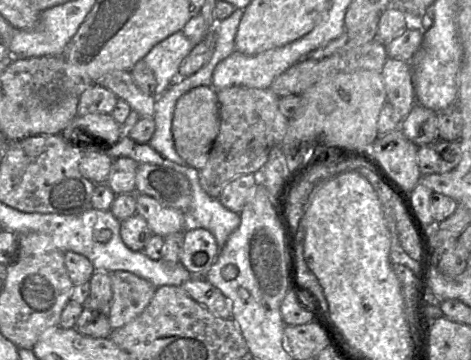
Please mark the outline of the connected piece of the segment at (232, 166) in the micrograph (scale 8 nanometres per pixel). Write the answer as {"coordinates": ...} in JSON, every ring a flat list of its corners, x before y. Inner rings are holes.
{"coordinates":[[232,86,217,90,219,101,220,130,213,150,205,167,199,171,200,185,206,194,217,198,224,186,235,177,254,174,258,175,267,162,270,151,282,142,289,119,278,108,279,97,270,89,257,89,244,86]]}

